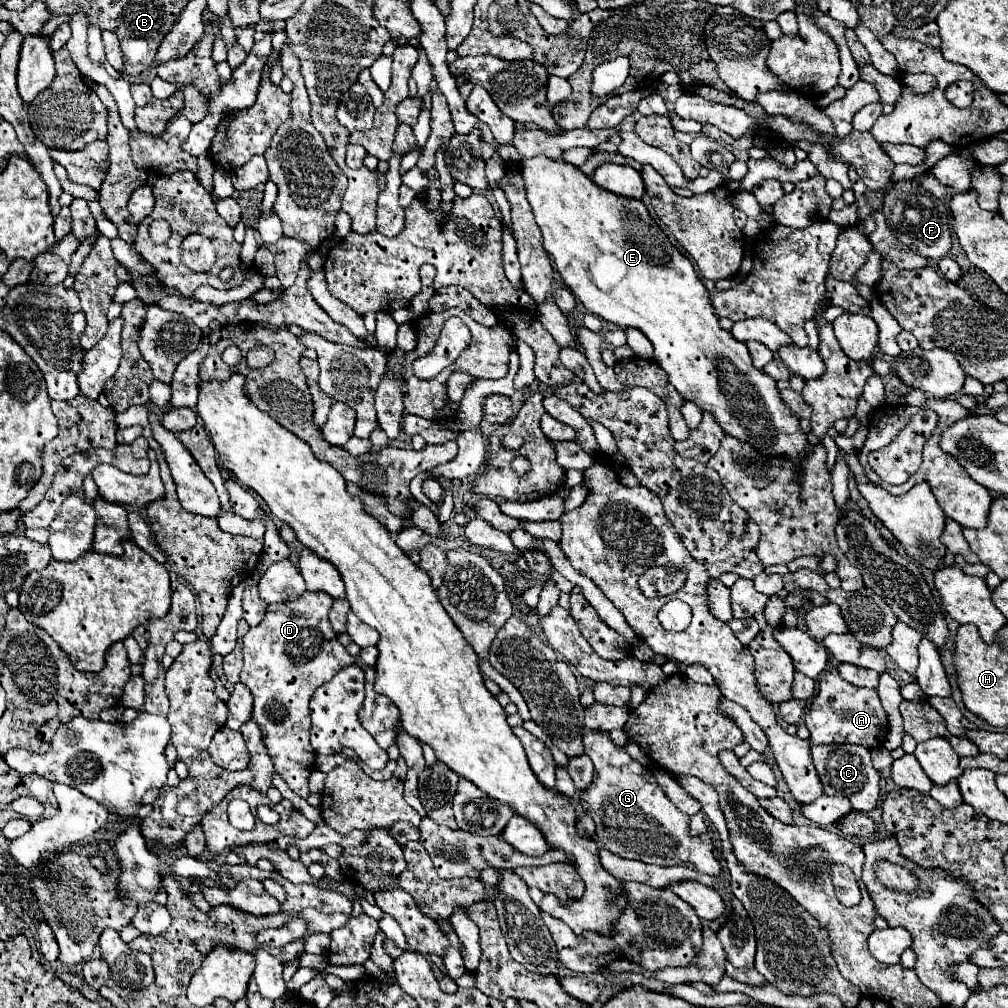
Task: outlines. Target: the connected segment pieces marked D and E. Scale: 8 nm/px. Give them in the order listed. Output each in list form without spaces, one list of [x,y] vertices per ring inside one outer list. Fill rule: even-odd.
[[[306,591],[298,601],[268,605],[266,615],[260,625],[252,627],[244,635],[244,669],[240,673],[240,681],[252,691],[254,697],[254,713],[252,719],[258,723],[262,731],[262,741],[268,749],[268,755],[274,761],[276,773],[286,781],[286,785],[300,797],[308,797],[308,777],[314,769],[316,753],[310,745],[310,709],[308,701],[312,693],[326,681],[330,681],[342,667],[354,663],[354,657],[338,643],[338,647],[322,647],[324,641],[334,641],[336,633],[330,627],[328,611],[332,607],[332,597],[326,593],[310,593]]]
[[[534,155],[532,159],[524,159],[522,161],[522,177],[524,177],[524,187],[526,187],[526,195],[528,195],[528,201],[530,201],[530,207],[532,207],[532,213],[534,213],[534,219],[542,231],[542,245],[544,249],[552,255],[554,259],[554,265],[558,269],[558,273],[562,275],[564,283],[572,289],[572,293],[584,303],[584,307],[610,321],[610,323],[616,323],[616,325],[622,325],[622,327],[636,327],[640,329],[654,345],[654,353],[656,353],[656,363],[668,373],[668,381],[676,387],[676,391],[686,399],[686,401],[692,401],[696,403],[702,411],[710,411],[716,421],[722,425],[722,429],[732,435],[732,437],[738,437],[742,441],[750,441],[754,447],[766,451],[766,455],[786,455],[790,457],[792,461],[798,461],[800,455],[806,451],[808,447],[808,441],[806,441],[806,433],[800,431],[798,427],[798,417],[792,417],[792,413],[786,409],[786,405],[782,403],[780,399],[780,391],[776,389],[776,381],[766,377],[764,371],[756,369],[752,365],[752,359],[750,359],[750,353],[748,353],[748,347],[746,343],[740,343],[732,337],[730,331],[724,331],[720,325],[718,325],[718,317],[712,309],[712,303],[710,303],[710,295],[708,295],[708,289],[704,287],[704,283],[698,279],[696,275],[696,269],[694,269],[694,263],[684,255],[680,253],[672,243],[670,239],[666,237],[666,233],[658,227],[658,223],[650,217],[646,205],[642,199],[632,199],[632,197],[622,197],[622,195],[616,195],[616,193],[610,193],[606,189],[600,189],[598,185],[594,185],[594,181],[584,175],[576,165],[570,165],[566,161],[556,161],[556,159],[548,159],[546,155]]]

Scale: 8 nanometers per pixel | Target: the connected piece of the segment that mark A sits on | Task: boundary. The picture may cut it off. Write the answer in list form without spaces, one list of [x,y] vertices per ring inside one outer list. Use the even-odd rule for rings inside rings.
[[[826,669],[818,681],[818,695],[812,699],[804,723],[810,729],[810,741],[814,745],[830,743],[856,743],[874,749],[884,743],[888,733],[888,717],[882,709],[878,693],[874,689],[858,689],[844,681],[836,669]]]

